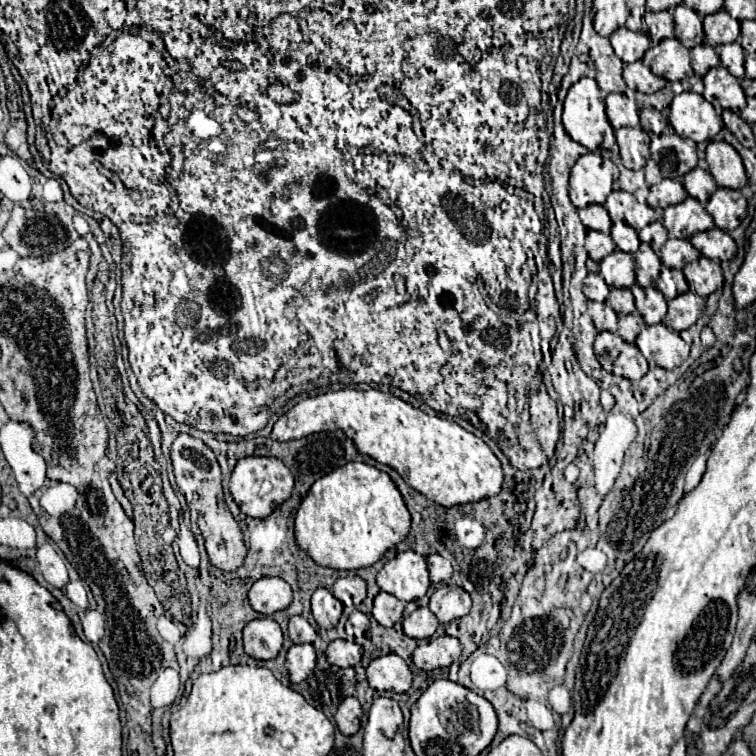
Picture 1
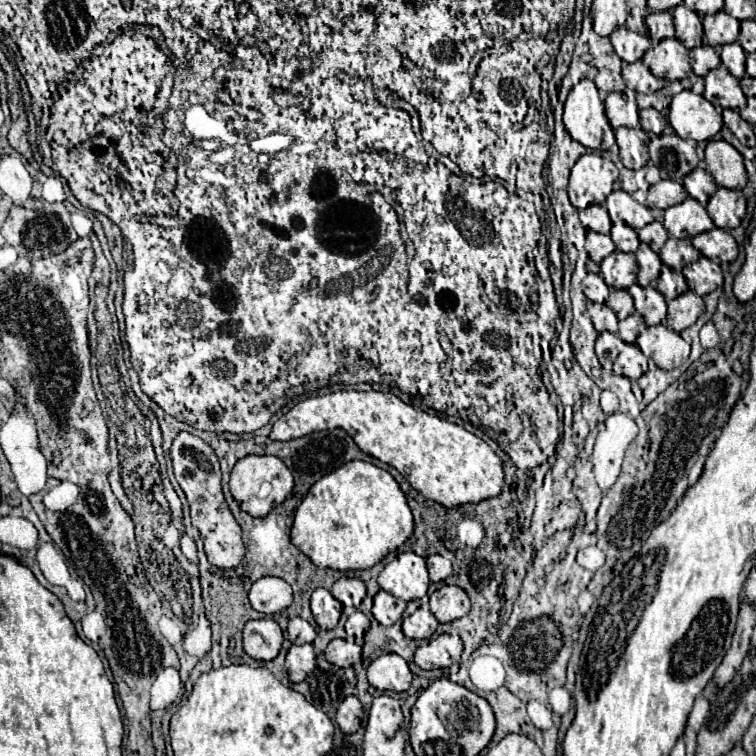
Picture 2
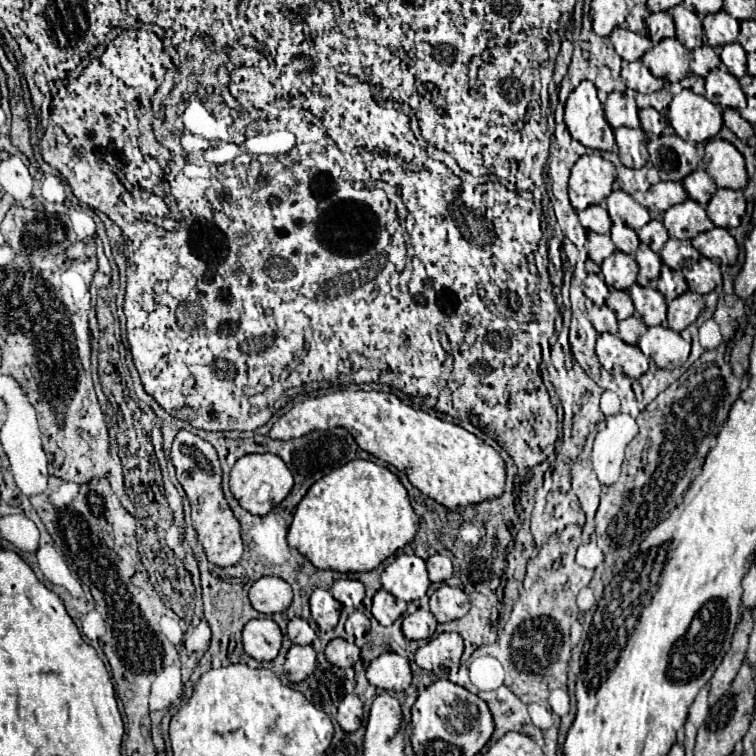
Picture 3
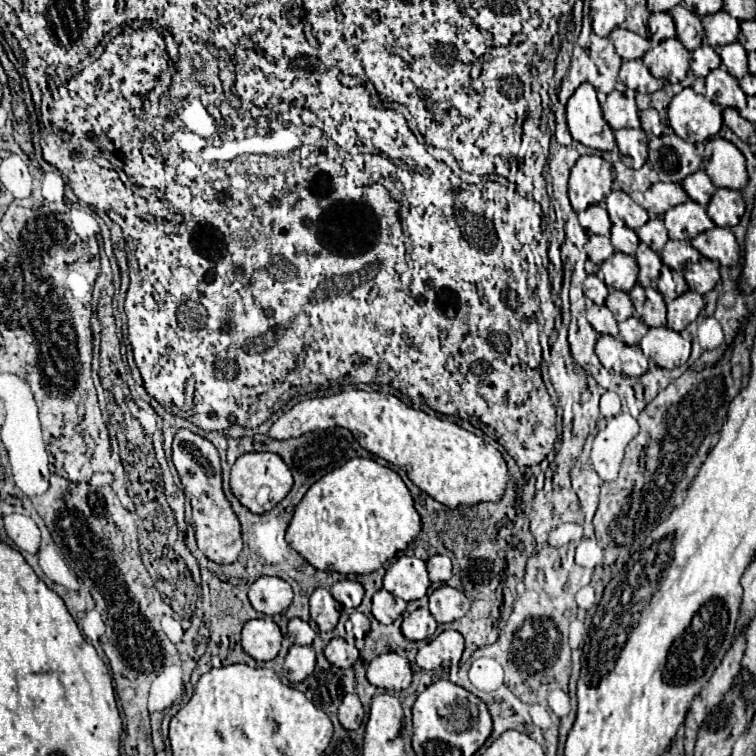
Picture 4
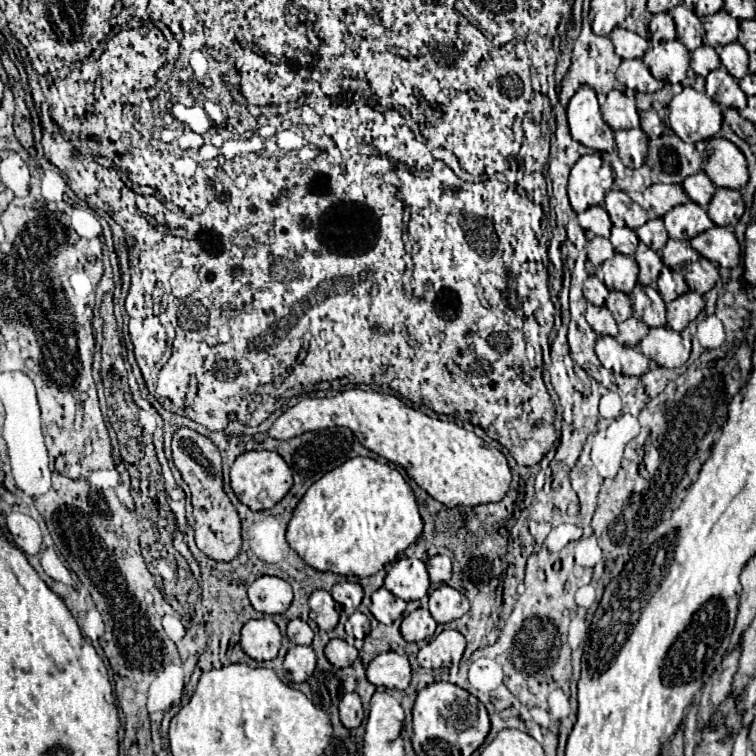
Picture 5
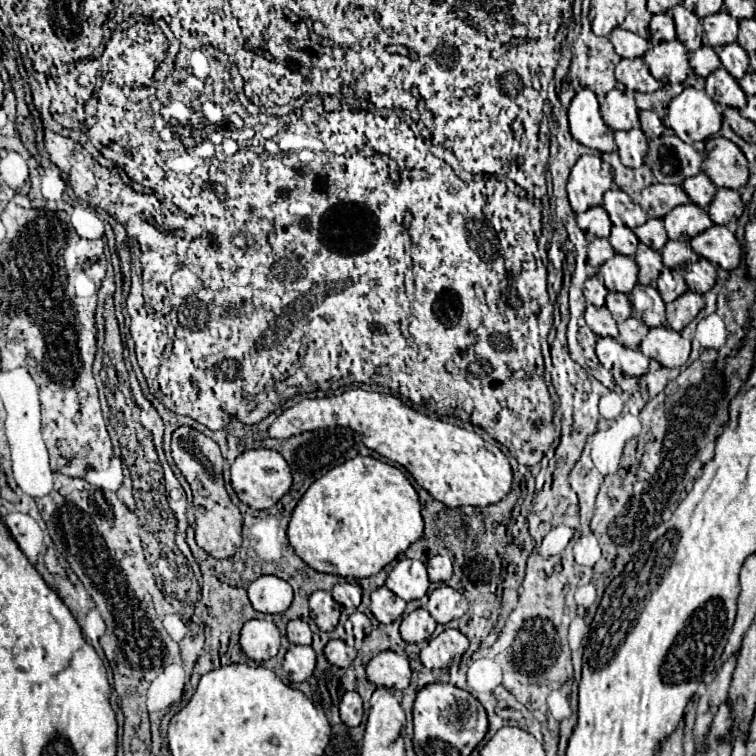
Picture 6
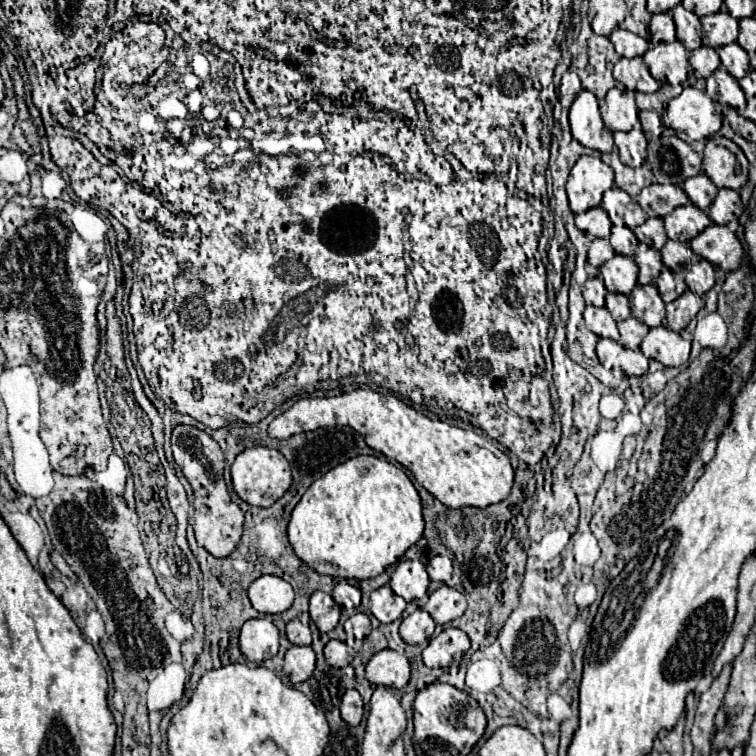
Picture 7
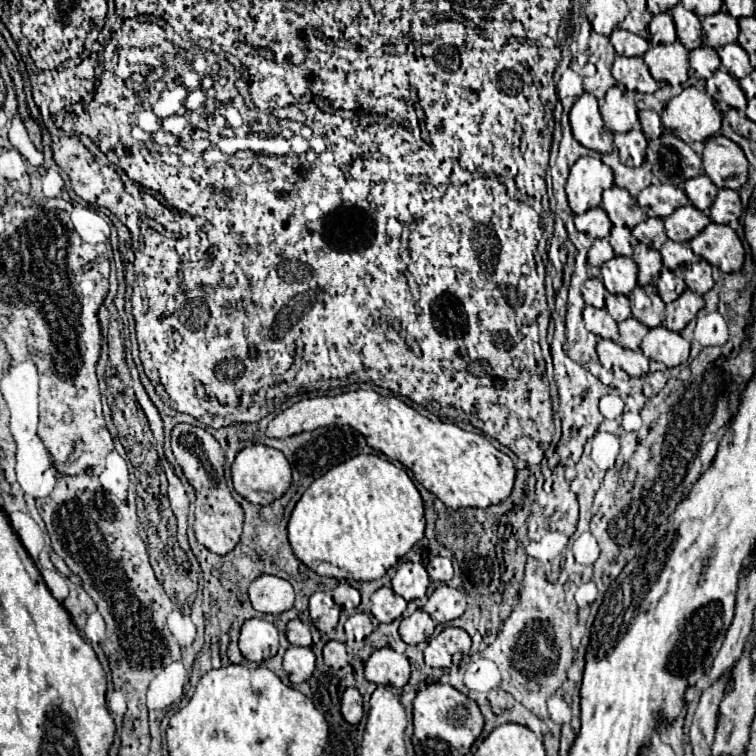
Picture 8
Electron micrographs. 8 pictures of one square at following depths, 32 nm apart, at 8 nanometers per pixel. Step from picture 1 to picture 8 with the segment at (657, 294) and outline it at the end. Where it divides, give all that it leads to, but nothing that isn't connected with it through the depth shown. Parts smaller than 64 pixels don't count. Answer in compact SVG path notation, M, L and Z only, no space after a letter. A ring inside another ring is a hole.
M636 286L630 294L632 316L648 328L656 328L664 320L664 302L654 286Z

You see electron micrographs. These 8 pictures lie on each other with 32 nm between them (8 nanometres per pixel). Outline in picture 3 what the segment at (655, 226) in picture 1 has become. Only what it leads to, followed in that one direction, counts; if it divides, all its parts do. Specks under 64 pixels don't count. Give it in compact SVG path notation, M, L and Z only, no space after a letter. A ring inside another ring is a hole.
M650 220L636 234L638 234L640 242L648 244L654 252L660 252L662 246L666 244L666 240L668 240L668 232L666 232L666 228L664 228L664 224L660 220Z

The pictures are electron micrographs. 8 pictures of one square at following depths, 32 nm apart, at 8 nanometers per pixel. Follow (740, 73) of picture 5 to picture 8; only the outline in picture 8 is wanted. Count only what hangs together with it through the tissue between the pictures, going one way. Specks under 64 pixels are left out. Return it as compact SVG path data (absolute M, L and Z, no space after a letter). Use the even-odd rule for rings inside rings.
M738 42L726 44L724 48L718 48L716 52L718 52L720 60L722 60L722 66L724 66L732 76L736 76L738 80L744 78L744 76L748 76L748 74L754 70L752 64L750 64L750 60L748 60L746 50L740 48Z

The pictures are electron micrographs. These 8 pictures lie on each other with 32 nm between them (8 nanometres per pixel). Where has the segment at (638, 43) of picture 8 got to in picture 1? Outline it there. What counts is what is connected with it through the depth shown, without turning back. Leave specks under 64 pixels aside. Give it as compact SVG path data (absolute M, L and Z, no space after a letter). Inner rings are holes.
M618 28L612 36L610 36L612 48L616 52L616 56L622 62L636 62L642 60L644 52L651 46L650 39L642 32L632 32L628 28Z

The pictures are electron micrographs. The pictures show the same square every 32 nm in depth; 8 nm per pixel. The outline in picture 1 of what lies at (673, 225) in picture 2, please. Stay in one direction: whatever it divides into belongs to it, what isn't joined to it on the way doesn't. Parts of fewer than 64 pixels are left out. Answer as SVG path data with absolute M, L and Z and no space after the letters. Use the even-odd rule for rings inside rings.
M686 198L664 210L664 228L670 238L692 238L696 232L712 230L714 220L696 198Z

